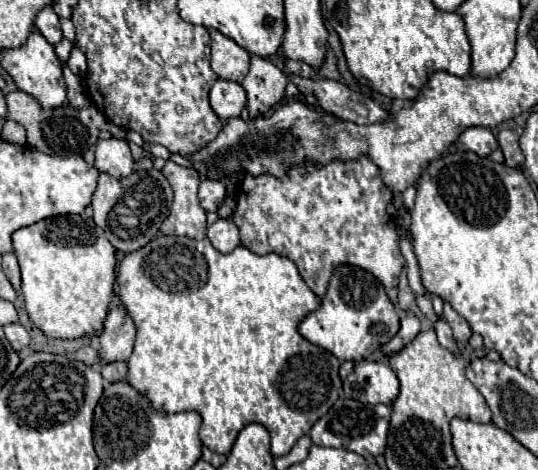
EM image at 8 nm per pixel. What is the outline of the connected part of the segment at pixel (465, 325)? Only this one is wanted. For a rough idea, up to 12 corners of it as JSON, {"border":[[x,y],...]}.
{"border":[[445,302],[443,318],[459,344],[471,338],[471,326]]}

